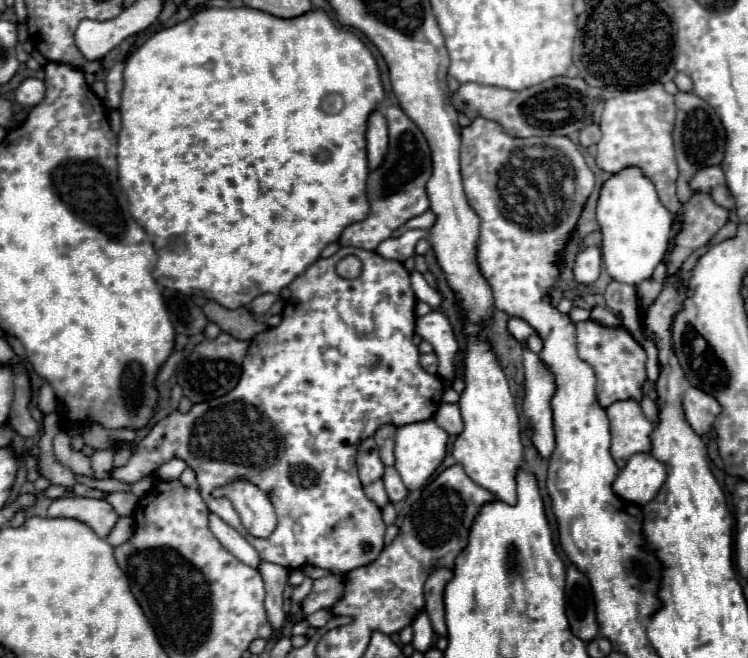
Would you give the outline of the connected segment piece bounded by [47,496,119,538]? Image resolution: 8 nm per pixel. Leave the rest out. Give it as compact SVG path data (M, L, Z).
M69 496L69 498L57 498L47 510L49 518L75 518L87 524L97 536L105 538L109 530L117 522L117 512L107 500L95 500L95 498L81 498L81 496Z

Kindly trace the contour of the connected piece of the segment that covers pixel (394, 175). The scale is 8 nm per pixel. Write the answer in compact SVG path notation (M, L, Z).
M389 106L383 110L389 122L389 148L383 164L377 170L369 172L367 178L367 200L369 214L365 220L355 222L343 230L339 236L339 246L355 246L363 250L375 250L379 242L387 240L393 230L405 226L411 218L421 216L429 210L427 200L427 180L431 178L431 150L423 136L423 132L407 118L407 114L399 106Z

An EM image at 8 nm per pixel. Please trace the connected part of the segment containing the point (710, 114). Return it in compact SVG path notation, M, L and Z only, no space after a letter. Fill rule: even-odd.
M677 92L675 106L677 106L677 118L673 128L673 140L675 140L675 154L679 164L677 196L679 202L687 202L693 194L689 188L689 180L693 178L693 174L705 166L721 164L725 152L725 130L715 110L705 100L699 100L699 96L695 96L693 92Z

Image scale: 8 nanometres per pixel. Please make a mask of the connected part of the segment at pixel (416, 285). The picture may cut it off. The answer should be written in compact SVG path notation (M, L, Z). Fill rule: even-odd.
M411 272L411 286L413 286L413 292L419 300L423 300L425 304L429 304L433 310L441 310L441 304L443 304L443 296L433 290L419 272Z

